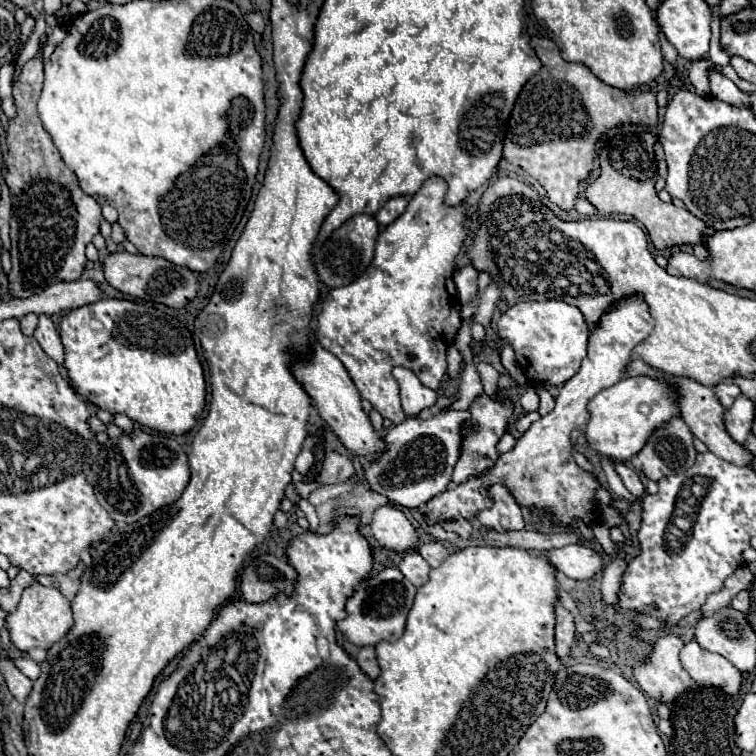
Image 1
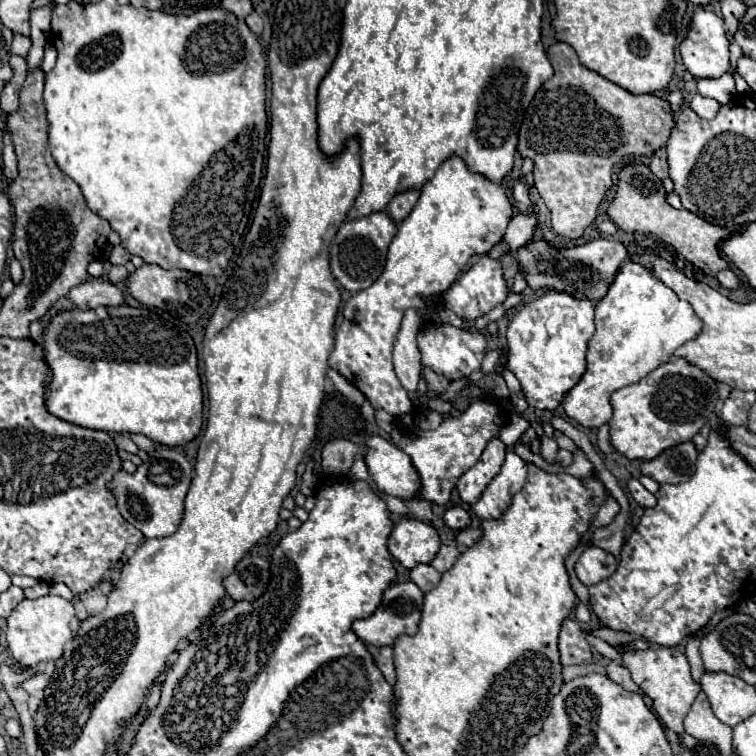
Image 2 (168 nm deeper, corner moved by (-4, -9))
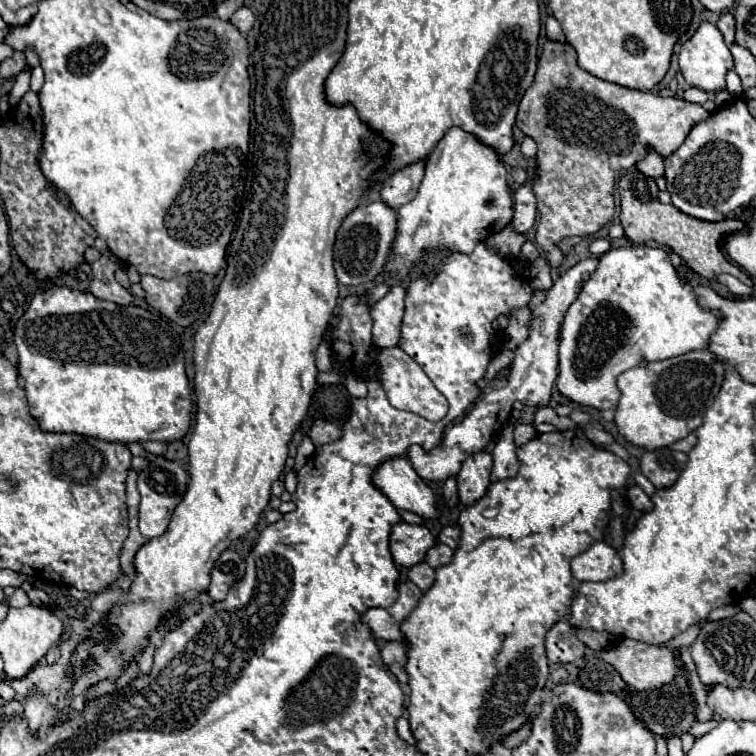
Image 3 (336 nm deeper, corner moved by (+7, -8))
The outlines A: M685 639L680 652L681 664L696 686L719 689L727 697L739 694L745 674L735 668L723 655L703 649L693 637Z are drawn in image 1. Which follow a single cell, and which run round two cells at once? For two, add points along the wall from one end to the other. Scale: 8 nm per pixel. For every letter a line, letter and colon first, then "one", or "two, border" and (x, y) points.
A: one

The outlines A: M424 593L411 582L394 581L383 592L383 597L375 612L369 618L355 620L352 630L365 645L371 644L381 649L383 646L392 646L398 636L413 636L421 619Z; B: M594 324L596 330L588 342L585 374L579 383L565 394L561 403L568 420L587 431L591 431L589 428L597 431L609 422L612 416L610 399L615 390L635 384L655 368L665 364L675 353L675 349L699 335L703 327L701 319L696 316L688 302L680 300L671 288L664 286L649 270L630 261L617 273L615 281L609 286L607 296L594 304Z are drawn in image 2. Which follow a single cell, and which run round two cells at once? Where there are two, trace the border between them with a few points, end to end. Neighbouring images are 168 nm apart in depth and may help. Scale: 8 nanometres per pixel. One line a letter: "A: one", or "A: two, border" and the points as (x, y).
A: one
B: one

